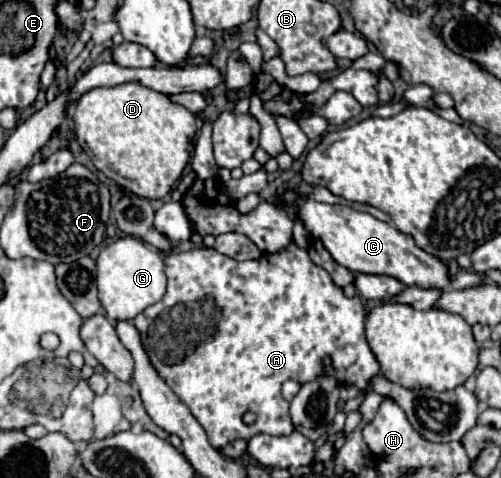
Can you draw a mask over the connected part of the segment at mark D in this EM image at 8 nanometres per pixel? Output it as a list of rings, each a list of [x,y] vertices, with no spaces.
[[[135,82],[119,84],[113,88],[93,88],[83,94],[77,100],[73,124],[77,142],[91,156],[99,171],[119,186],[129,188],[133,194],[147,200],[165,198],[171,192],[173,184],[181,178],[181,172],[191,158],[193,138],[197,134],[197,116],[193,112],[179,104],[173,104],[165,94],[159,94]]]

